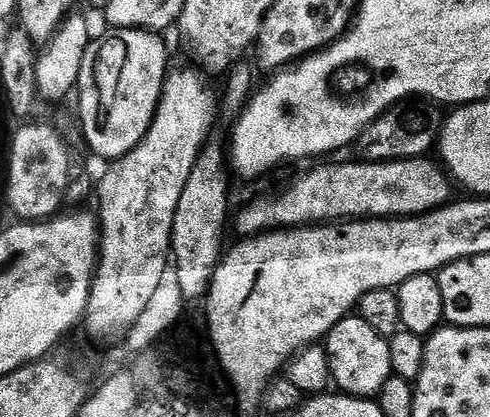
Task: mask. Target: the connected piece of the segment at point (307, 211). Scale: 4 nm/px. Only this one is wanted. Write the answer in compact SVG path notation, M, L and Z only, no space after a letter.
M415 158L413 160L383 160L381 164L368 164L365 162L353 162L354 164L326 164L326 163L330 163L330 162L319 163L319 164L322 164L319 166L319 168L314 168L311 170L311 172L306 172L303 174L303 176L296 177L295 180L292 181L291 184L288 185L287 188L284 189L283 192L279 194L279 196L262 196L259 198L259 200L254 200L251 202L251 204L244 205L243 208L239 210L239 212L237 209L236 220L237 220L237 216L238 216L238 232L239 232L237 235L242 238L249 238L252 236L261 236L262 233L264 233L264 232L272 232L275 230L281 230L283 228L300 228L303 226L317 226L320 224L328 224L331 222L345 222L347 220L361 220L363 218L401 218L403 216L423 216L423 214L425 214L425 212L433 212L435 208L443 207L443 205L445 205L447 203L447 201L449 201L451 199L451 196L450 196L451 181L448 179L447 173L445 171L443 171L443 169L441 167L439 167L439 165L437 163L435 163L436 165L434 165L433 162L430 161L430 158Z

